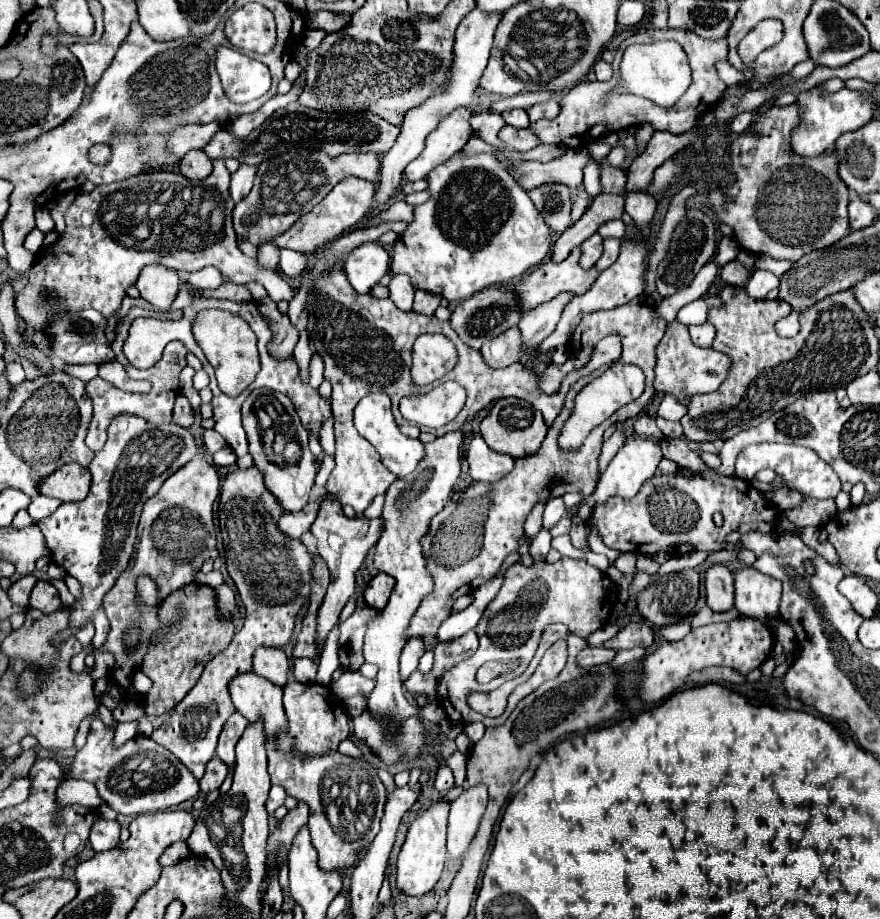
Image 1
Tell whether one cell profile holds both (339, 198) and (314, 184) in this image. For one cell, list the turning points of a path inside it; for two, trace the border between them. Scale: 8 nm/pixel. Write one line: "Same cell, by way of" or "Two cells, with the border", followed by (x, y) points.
Two cells, with the border (309, 213), (344, 179), (349, 179), (350, 177), (359, 179)

